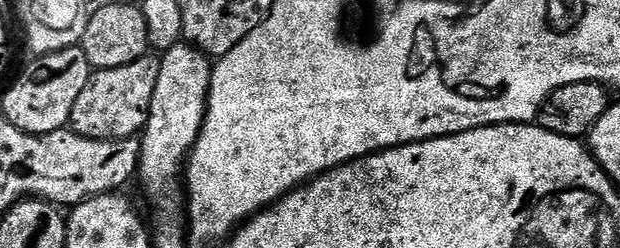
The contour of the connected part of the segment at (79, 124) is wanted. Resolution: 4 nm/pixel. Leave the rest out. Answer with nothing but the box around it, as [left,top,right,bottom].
[69,57,158,139]

